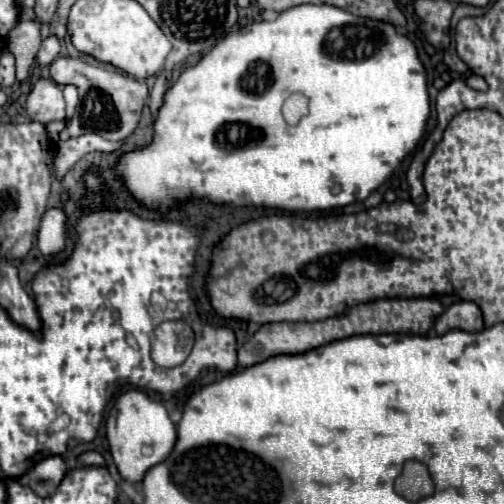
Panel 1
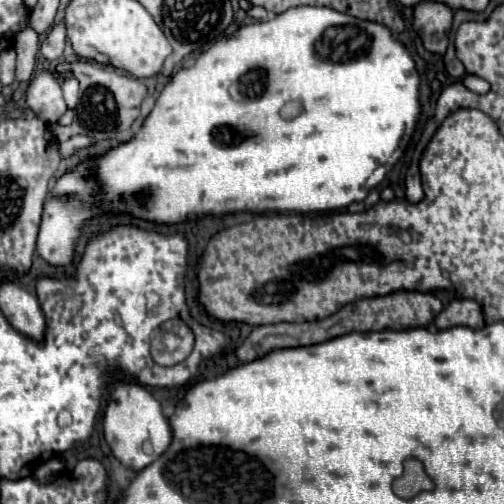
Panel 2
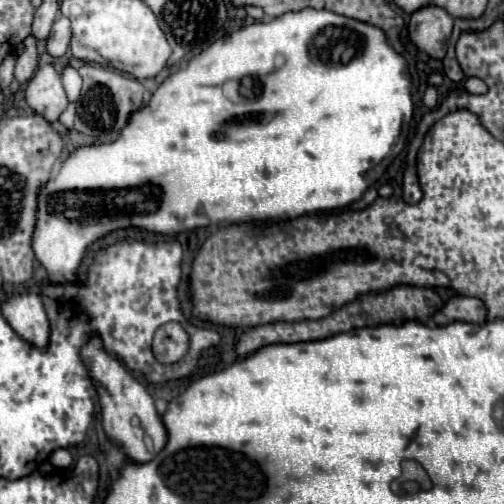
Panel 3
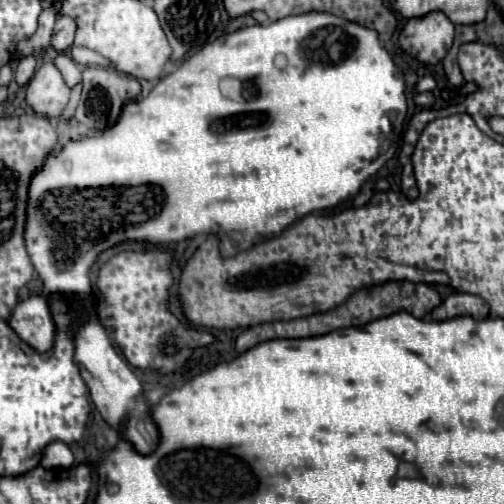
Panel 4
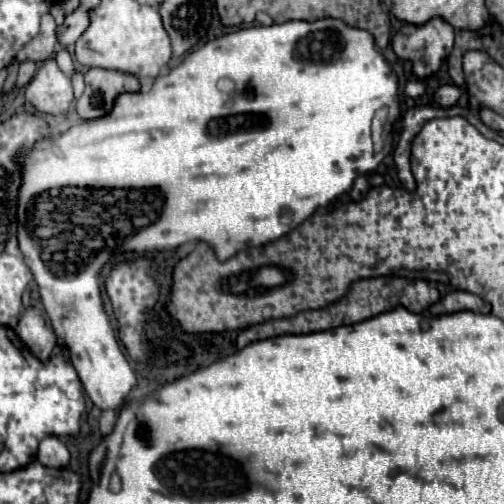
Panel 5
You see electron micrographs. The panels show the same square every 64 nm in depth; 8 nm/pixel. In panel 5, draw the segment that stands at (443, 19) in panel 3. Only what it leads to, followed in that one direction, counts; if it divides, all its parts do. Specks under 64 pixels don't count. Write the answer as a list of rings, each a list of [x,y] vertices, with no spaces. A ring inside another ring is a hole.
[[[432,18],[426,24],[404,24],[392,38],[394,52],[412,62],[412,72],[420,78],[434,74],[448,58],[454,44],[454,28],[442,20]]]

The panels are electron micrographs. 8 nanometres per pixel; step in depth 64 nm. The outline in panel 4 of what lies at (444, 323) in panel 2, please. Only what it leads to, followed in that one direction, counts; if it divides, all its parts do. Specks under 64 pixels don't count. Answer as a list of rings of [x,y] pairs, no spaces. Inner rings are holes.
[[[452,294],[442,306],[432,310],[432,320],[450,320],[458,316],[472,316],[476,320],[488,318],[488,304],[480,296],[472,294]]]

